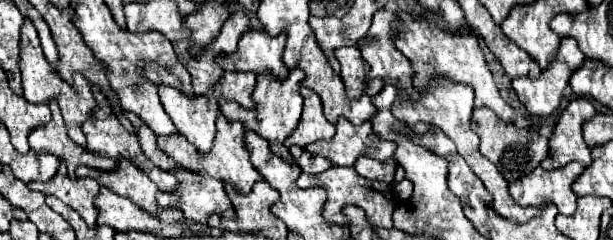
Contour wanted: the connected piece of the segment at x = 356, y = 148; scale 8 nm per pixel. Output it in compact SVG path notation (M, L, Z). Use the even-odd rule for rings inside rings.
M340 117L336 123L336 135L328 141L314 141L306 145L310 153L328 157L334 161L334 165L340 167L352 167L358 157L374 157L380 161L386 161L394 157L396 145L394 141L380 139L372 123L366 121L362 125L352 125L348 119Z

